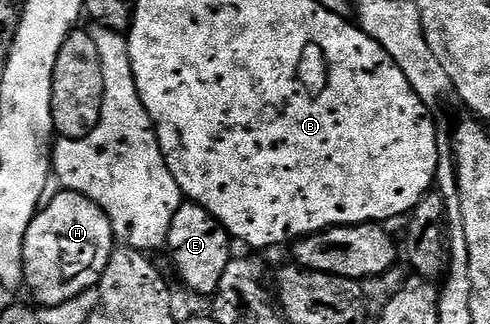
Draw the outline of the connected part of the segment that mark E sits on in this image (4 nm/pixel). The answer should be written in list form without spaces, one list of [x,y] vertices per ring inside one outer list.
[[[189,200],[172,216],[172,228],[168,232],[165,249],[170,250],[170,258],[174,261],[174,270],[178,278],[194,294],[213,296],[220,288],[220,279],[224,276],[224,268],[228,268],[232,257],[230,251],[232,239],[230,234],[202,206]]]

